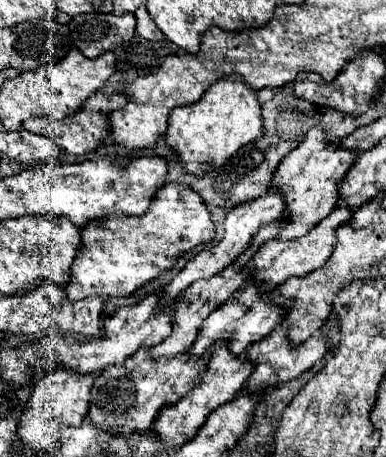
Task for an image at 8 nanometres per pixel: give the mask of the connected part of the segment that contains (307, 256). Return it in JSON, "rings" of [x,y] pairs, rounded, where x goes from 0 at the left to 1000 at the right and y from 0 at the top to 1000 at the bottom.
{"rings":[[[870,453],[845,479],[834,479],[819,497],[808,497],[798,505],[793,519],[782,523],[762,523],[762,527],[725,527],[725,523],[699,523],[689,527],[668,554],[648,567],[642,589],[658,593],[658,611],[684,611],[684,619],[694,624],[694,632],[715,628],[720,619],[736,619],[746,606],[756,602],[798,602],[803,593],[834,584],[850,562],[865,549],[865,532],[870,532],[870,501],[886,488],[902,488],[912,479],[912,462],[902,453]]]}

